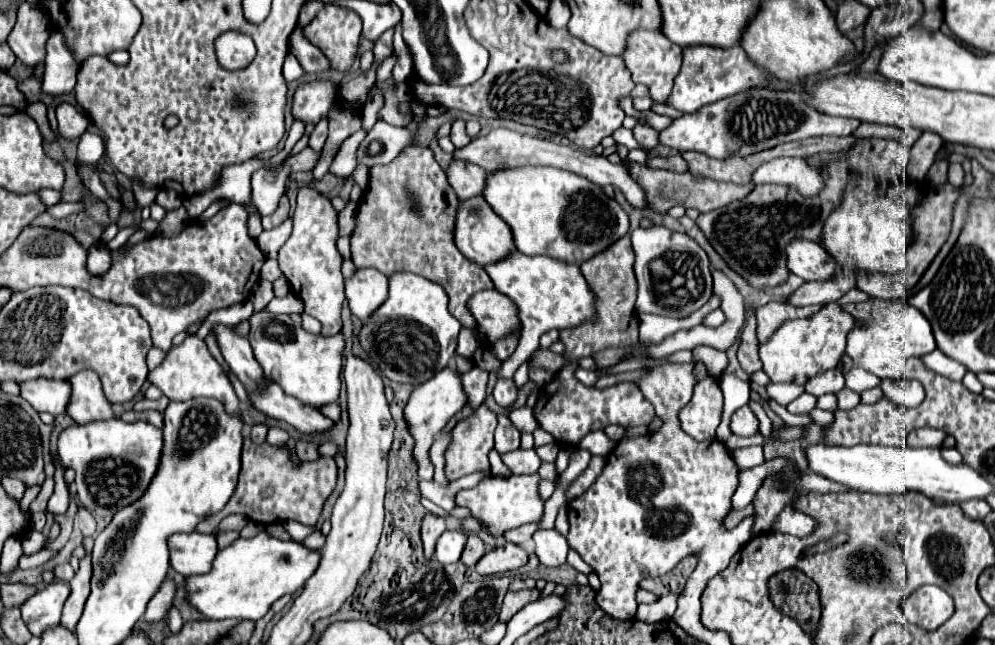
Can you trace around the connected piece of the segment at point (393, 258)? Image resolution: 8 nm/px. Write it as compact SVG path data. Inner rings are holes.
M422 146L406 148L392 164L370 168L368 188L358 200L350 250L356 268L376 268L386 276L392 276L392 272L412 272L440 284L450 298L450 314L462 326L476 328L466 302L474 292L494 288L494 284L482 266L456 250L452 228L458 202L432 150Z

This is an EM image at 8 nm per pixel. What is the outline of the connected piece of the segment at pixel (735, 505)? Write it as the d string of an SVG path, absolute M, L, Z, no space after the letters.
M776 458L772 462L764 462L762 466L756 466L752 470L742 470L742 474L740 474L740 486L738 486L736 494L732 496L732 508L730 510L742 510L742 508L746 508L752 502L756 490L760 488L760 482L768 474L772 474L772 472L784 468L784 466L786 466L786 462L782 458Z

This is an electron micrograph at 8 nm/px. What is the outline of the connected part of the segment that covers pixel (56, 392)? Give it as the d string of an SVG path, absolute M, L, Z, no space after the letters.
M36 378L20 382L20 396L28 400L38 412L50 412L54 416L64 414L68 404L70 388L66 380L48 380Z

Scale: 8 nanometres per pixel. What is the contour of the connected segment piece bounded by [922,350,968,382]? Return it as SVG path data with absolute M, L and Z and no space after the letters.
M940 350L930 352L930 354L924 356L922 360L924 360L924 364L926 364L928 368L932 368L934 372L938 372L938 374L950 378L950 380L958 380L958 382L960 382L960 380L964 378L964 374L968 372L966 366L962 366L960 362L944 356Z

